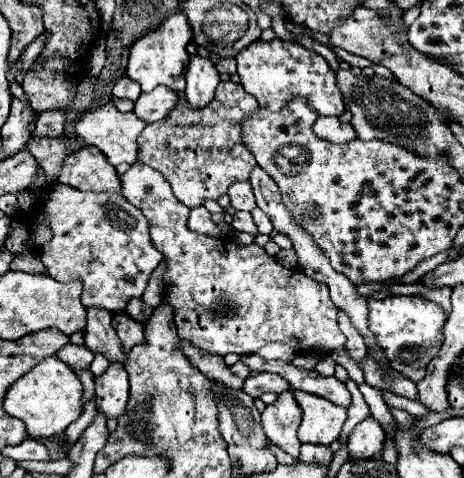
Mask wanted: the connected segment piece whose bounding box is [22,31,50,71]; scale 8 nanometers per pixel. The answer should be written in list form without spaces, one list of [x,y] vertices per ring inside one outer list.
[[[44,31],[44,33],[40,33],[40,37],[36,37],[36,41],[32,41],[32,45],[22,53],[22,63],[24,63],[24,71],[32,65],[32,61],[42,53],[42,49],[44,49],[44,43],[48,41],[48,37],[50,37],[50,33],[48,31]]]

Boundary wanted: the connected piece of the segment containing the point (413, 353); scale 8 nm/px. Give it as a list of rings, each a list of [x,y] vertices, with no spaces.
[[[390,295],[382,301],[370,299],[368,303],[370,303],[370,331],[376,335],[378,345],[384,349],[390,367],[418,383],[424,377],[426,365],[438,353],[444,341],[442,327],[446,323],[446,315],[442,307],[424,297],[396,297],[396,295]]]

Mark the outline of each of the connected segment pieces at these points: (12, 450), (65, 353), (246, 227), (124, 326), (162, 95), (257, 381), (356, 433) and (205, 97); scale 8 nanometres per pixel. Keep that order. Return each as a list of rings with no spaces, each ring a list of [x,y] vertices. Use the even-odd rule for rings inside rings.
[[[26,439],[20,447],[6,447],[2,453],[6,457],[26,459],[26,461],[48,461],[50,459],[48,449],[42,443],[38,443],[36,439]]]
[[[68,343],[68,345],[64,345],[64,349],[60,349],[60,353],[56,353],[56,357],[72,369],[90,369],[94,353],[86,345]]]
[[[236,211],[234,219],[232,219],[232,227],[236,231],[246,231],[246,233],[252,233],[252,235],[258,235],[256,231],[256,225],[252,221],[252,215],[248,211]]]
[[[116,315],[114,329],[118,339],[122,341],[124,353],[128,353],[134,345],[140,345],[140,341],[144,341],[144,327],[138,321],[130,319],[128,315]]]
[[[156,87],[150,93],[142,93],[134,105],[136,115],[146,121],[146,123],[154,123],[164,119],[180,101],[180,95],[172,89],[164,89],[164,87]]]
[[[256,373],[256,375],[248,377],[244,383],[244,393],[248,393],[254,399],[266,391],[284,393],[284,391],[288,391],[288,383],[276,373]]]
[[[366,417],[362,423],[358,423],[354,427],[354,431],[350,433],[350,441],[348,441],[348,453],[354,459],[368,459],[368,457],[376,457],[382,451],[384,445],[384,431],[382,425],[374,419],[374,417]]]
[[[200,55],[192,57],[186,69],[186,91],[184,91],[188,105],[192,105],[192,109],[208,105],[216,93],[218,83],[220,73],[216,71],[214,63],[210,59],[202,59]]]

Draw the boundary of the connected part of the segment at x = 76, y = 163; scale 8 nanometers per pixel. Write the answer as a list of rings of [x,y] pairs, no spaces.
[[[88,145],[70,153],[60,169],[58,181],[80,191],[120,191],[120,179],[104,153]]]

